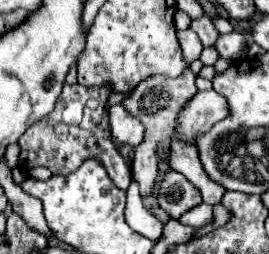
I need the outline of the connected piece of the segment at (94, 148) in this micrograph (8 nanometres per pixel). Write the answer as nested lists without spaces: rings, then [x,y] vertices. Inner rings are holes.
[[[64,85],[62,95],[56,103],[56,109],[34,123],[22,137],[20,137],[20,167],[30,171],[34,167],[48,167],[52,173],[74,173],[86,159],[96,157],[104,163],[110,179],[122,191],[130,185],[130,171],[124,157],[114,149],[108,113],[104,111],[104,103],[110,95],[108,87],[82,87],[82,85]],[[96,101],[96,103],[88,103]]]

